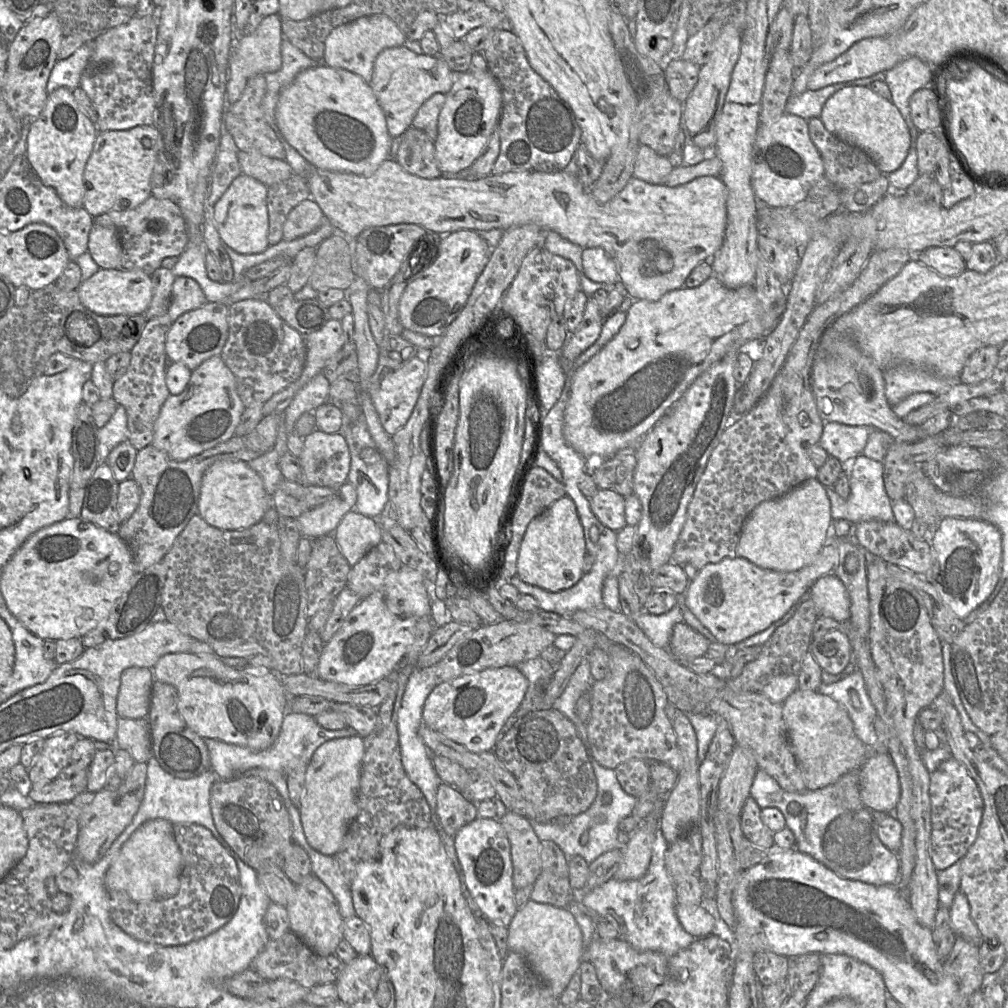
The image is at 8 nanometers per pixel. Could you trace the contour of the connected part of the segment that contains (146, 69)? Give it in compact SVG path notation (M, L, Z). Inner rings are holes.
M134 16L127 23L107 29L92 43L91 54L82 72L80 85L96 109L98 133L154 125L156 116L153 89L153 61L158 34L158 16Z

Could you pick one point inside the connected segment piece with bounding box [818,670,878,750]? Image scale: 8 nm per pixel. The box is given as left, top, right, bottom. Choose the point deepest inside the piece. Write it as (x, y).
(850, 692)

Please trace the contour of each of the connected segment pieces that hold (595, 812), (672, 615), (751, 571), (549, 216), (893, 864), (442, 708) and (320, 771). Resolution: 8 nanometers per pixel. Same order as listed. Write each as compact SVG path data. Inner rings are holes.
M587 744L587 748L588 757L590 757L588 759L597 782L597 793L590 807L583 813L569 817L566 822L545 823L535 820L530 820L530 822L540 841L551 840L556 843L567 857L567 861L574 856L581 856L588 864L591 864L603 853L620 847L621 844L617 841L618 822L632 815L638 799L623 790L614 770L603 767L595 760L590 744ZM605 793L612 794L610 805L603 802Z
M678 599L675 607L667 613L654 615L643 608L641 614L631 619L651 642L659 648L668 649L674 626L683 622L683 614Z
M829 533L811 564L796 571L764 569L738 556L707 564L689 580L683 595L685 604L717 642L726 645L742 642L781 620L818 579L834 573L839 557L839 540L834 534Z
M387 159L376 170L368 175L330 171L308 165L308 170L304 175L304 178L306 179L309 187L311 199L313 199L313 201L319 205L325 217L335 228L335 232L341 233L347 242L348 239L356 240L360 233L369 227L396 224L419 225L427 232L437 233L439 236L444 236L446 234L460 230L472 230L476 232L489 231L492 229L507 230L514 226L534 224L549 231L554 231L564 239L567 239L570 242L581 246L582 248L603 248L616 263L620 281L622 281L625 285L628 295L630 295L631 298L637 300L656 301L659 300L664 294L679 288L683 288L687 277L699 263L703 261L710 261L711 263L710 259L723 244L727 222L727 189L722 180L715 176L698 177L684 185L677 187L650 184L633 176L628 181L623 190L606 203L599 203L592 196L591 192L584 189L577 176L571 175L564 170L555 172L516 171L499 175L491 174L478 179L450 179L443 177L435 179L423 179L406 172L395 159Z
M758 770L750 795L761 808L775 807L781 811L786 826L796 838L795 849L823 864L842 878L872 885L897 885L900 861L879 839L874 814L866 806L848 809L833 797L832 785L803 792L785 791L769 774Z
M517 666L488 668L437 684L423 707L423 722L469 752L492 751L507 720L528 690L528 680Z
M359 735L331 739L315 750L306 767L300 818L308 843L324 855L335 856L339 852L351 823L358 816L364 751L364 738Z

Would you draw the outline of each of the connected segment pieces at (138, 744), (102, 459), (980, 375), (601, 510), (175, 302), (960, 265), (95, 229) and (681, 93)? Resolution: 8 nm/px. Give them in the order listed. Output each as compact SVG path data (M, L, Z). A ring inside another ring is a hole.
M120 718L115 738L117 748L127 750L135 762L146 763L152 754L150 725L145 719Z
M118 405L110 420L98 429L99 465L106 463L111 451L120 443L127 441L127 415L123 406Z
M985 346L967 359L959 374L961 384L974 385L989 378L997 365L999 346Z
M598 489L590 498L590 507L597 519L607 528L618 532L625 525L625 497L618 492Z
M175 277L167 314L172 323L186 312L196 310L207 303L199 284L189 277Z
M931 247L914 256L945 277L954 277L966 270L966 261L954 247Z
M94 224L88 237L88 251L102 269L123 269L124 252L118 230Z
M684 59L671 60L666 65L659 65L664 71L670 94L684 103L698 82L702 65Z

